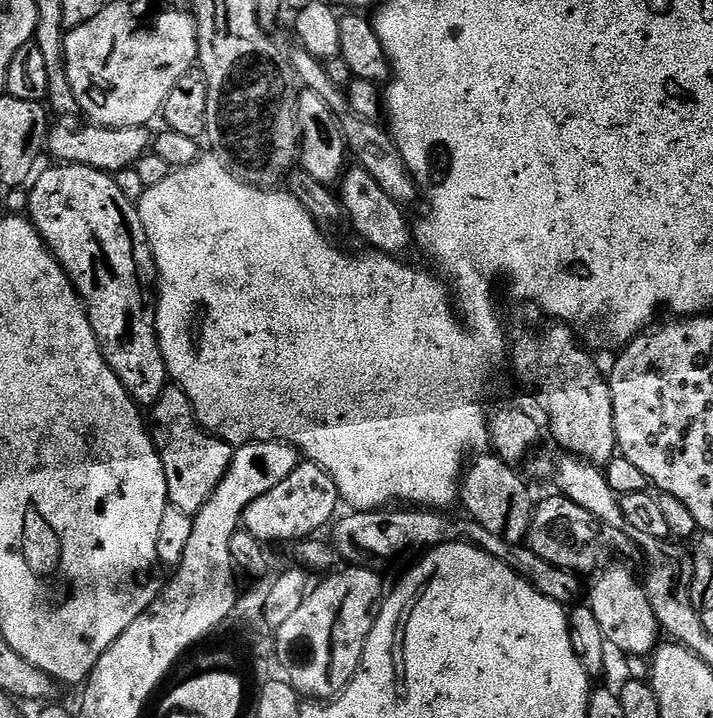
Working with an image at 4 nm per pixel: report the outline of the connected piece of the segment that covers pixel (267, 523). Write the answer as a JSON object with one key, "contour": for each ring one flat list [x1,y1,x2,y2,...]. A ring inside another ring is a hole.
{"contour":[[301,462,290,474,290,478,278,482,274,490,262,494,262,498,254,498,254,502,244,508,242,528,264,546,288,546,297,540,307,540,323,533,320,531,324,527,325,531,333,523,337,515,336,507,341,507,341,504,338,486,334,486,330,474,326,474,326,470,314,463]]}

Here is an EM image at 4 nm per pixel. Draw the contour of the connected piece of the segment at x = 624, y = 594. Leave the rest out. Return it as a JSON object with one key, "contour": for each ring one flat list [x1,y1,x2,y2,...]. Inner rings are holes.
{"contour":[[616,564,608,568,592,584,592,600,590,607,605,641,614,649,625,652,628,656,644,656,656,651,662,636,660,623,656,620,654,610,650,606,650,598,646,594,643,583,628,568]]}

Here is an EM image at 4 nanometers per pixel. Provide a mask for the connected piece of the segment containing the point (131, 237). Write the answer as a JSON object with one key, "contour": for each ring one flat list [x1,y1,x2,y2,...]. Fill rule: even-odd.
{"contour":[[57,163,52,167,56,168,48,168,35,177,31,185,32,193,28,196,27,215,44,239,45,246,64,267,64,273,83,300,104,361,110,366,110,370,114,370,137,405,151,406,164,393,164,389,169,387,170,377,168,368,164,365,160,340,156,337,154,289,157,287,158,277,156,263,142,226,140,209,134,206,133,201,132,204,128,201,128,196,120,189,120,184,116,181,119,179,115,175,81,164]]}

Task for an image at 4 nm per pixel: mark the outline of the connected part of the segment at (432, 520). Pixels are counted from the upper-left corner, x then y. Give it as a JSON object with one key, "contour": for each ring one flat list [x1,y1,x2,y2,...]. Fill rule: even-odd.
{"contour":[[373,510,370,512,349,511,349,516,341,515,331,525,330,543,336,550,337,557,345,565,353,568,368,568,371,572,383,573,384,568,392,568,396,560,407,552,419,553,421,550,437,548,443,544,457,543,458,537,463,543,474,544,486,554,498,558,510,566,528,583,533,584,543,596,565,606,572,606,580,599,580,576,568,572,565,568,554,566,532,553,532,549,523,543,507,544,498,534,490,534,486,526,477,520,463,518,456,524,452,516,446,516,442,510],[400,511,400,512,396,512],[456,532,460,536,456,536],[345,560,345,561,344,561]]}

